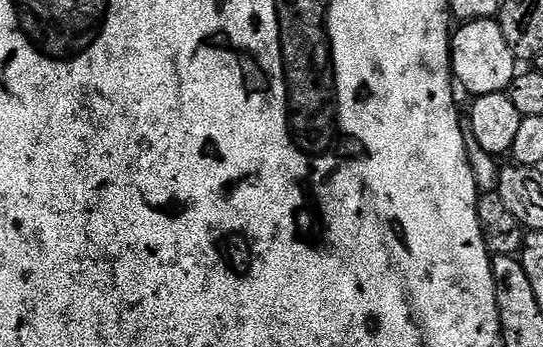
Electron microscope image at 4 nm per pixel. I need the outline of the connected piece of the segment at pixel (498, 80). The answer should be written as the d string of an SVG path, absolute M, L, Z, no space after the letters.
M491 18L467 20L451 35L451 73L460 87L471 93L502 94L510 87L517 75L517 61L506 43L503 30L498 21Z

